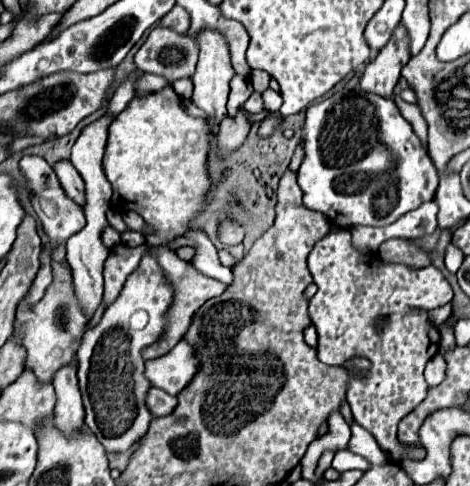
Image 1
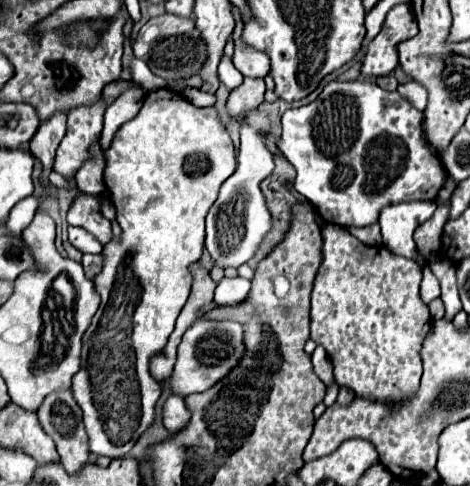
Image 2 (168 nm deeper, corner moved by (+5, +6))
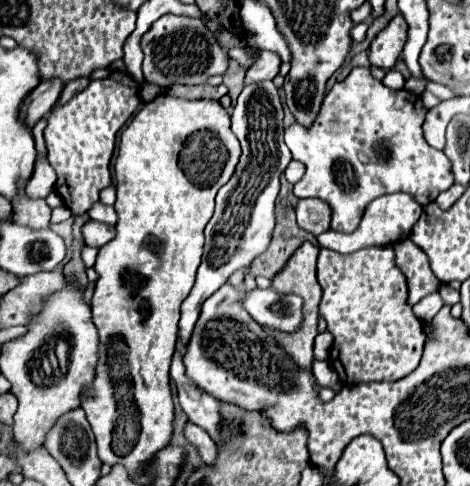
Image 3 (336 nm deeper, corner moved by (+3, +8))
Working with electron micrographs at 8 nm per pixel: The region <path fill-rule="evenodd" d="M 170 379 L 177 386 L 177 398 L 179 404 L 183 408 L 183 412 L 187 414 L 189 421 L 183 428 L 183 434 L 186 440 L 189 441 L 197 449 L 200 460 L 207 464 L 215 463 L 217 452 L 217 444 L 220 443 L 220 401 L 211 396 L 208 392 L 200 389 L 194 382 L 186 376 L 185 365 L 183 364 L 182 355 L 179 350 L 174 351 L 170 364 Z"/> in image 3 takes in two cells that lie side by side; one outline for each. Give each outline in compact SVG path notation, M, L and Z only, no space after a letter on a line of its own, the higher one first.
M179 350L173 353L170 379L177 386L179 404L189 421L206 430L214 443L220 443L220 401L200 389L186 376L185 365Z
M190 421L184 427L184 437L197 449L200 460L203 460L207 464L215 463L217 444L214 443L206 430Z

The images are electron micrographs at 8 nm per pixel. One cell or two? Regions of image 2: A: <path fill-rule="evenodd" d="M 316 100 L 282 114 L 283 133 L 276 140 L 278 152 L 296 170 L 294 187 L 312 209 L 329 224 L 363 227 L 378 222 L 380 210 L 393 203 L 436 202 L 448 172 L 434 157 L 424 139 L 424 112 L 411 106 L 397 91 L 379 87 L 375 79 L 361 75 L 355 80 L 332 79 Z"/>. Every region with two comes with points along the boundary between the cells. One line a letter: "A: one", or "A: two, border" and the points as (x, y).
A: one

